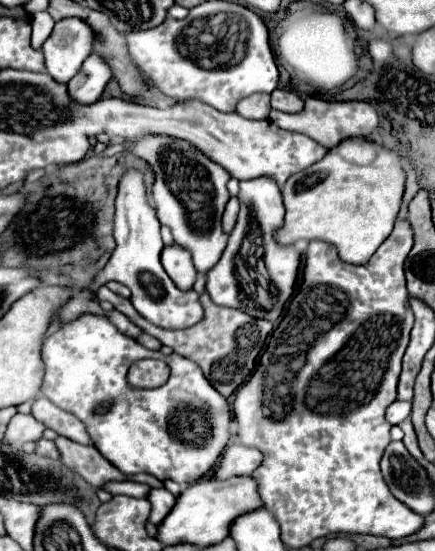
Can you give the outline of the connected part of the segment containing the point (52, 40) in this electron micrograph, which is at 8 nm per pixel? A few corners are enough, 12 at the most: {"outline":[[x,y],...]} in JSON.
{"outline":[[78,17],[58,21],[42,45],[46,71],[74,77],[100,43]]}

